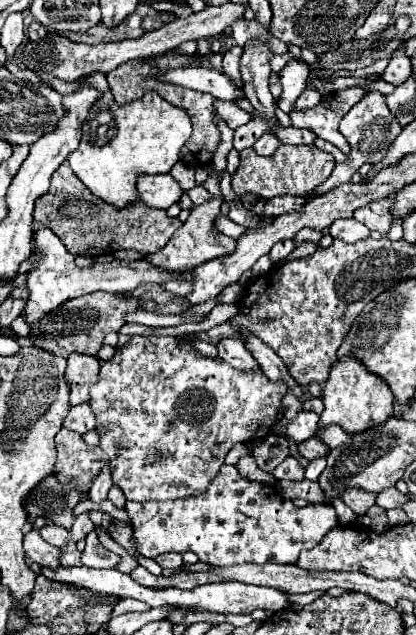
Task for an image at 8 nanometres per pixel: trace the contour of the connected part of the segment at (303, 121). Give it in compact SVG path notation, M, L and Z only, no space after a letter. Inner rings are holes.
M349 87L349 89L341 89L341 91L335 91L335 93L331 93L331 97L329 97L329 101L325 103L325 101L319 101L319 105L315 105L313 109L305 109L303 113L301 111L295 111L293 113L293 121L291 124L293 127L301 127L301 129L309 129L309 131L313 131L317 137L321 137L321 139L325 139L325 141L331 141L335 147L339 147L343 153L349 153L349 145L345 143L345 137L339 133L339 121L343 119L343 115L357 103L357 101L361 101L361 95L365 95L367 93L367 89L363 89L363 87Z

